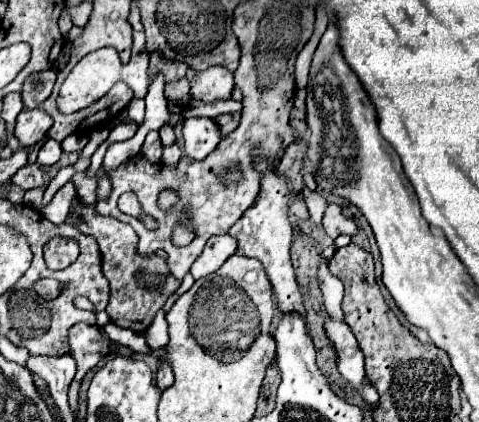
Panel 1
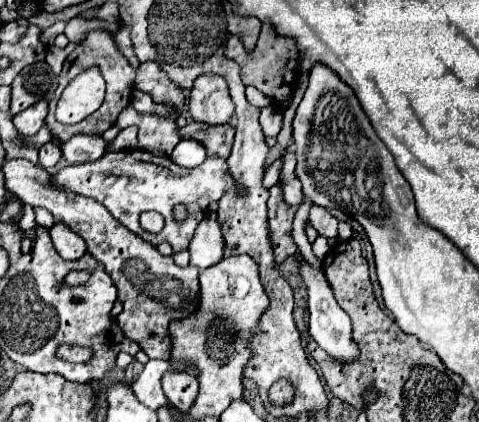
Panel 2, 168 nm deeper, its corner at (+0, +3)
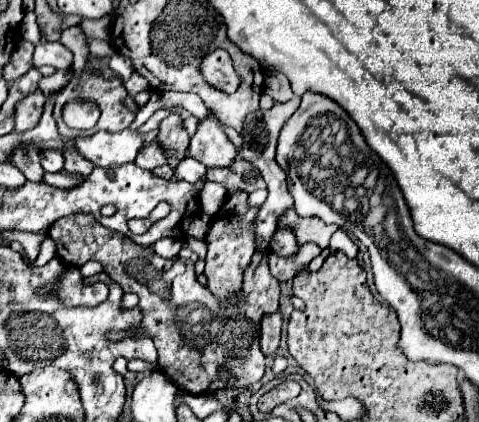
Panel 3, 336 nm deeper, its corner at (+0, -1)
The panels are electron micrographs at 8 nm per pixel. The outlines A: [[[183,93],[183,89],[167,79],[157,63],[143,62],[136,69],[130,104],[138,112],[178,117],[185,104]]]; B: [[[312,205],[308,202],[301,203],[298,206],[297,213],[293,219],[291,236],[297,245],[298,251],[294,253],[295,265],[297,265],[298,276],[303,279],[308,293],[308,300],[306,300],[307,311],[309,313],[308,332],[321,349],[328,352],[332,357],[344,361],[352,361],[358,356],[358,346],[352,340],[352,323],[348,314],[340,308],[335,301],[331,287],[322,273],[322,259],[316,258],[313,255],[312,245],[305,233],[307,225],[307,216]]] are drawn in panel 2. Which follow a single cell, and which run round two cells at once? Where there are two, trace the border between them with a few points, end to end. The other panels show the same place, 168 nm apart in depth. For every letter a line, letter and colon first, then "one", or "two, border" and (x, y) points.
A: two, border (134, 87), (136, 86), (144, 91), (156, 103), (164, 104), (173, 113)
B: two, border (297, 252), (301, 253), (321, 271)

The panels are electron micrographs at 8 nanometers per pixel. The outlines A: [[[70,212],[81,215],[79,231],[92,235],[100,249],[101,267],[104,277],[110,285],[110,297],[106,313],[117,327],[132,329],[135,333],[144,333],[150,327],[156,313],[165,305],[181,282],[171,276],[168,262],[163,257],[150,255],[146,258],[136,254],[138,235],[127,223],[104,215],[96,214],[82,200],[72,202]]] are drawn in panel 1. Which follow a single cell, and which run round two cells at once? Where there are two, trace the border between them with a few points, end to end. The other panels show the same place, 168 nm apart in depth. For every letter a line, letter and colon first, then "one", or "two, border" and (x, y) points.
A: one

